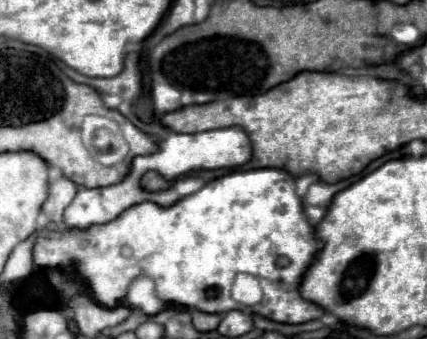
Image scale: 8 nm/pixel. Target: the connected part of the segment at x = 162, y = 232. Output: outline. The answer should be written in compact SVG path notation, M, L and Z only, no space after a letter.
M251 169L213 179L171 207L141 203L111 223L93 225L83 233L73 229L71 237L37 237L33 265L75 269L85 279L93 299L103 307L123 303L127 287L139 275L145 275L153 279L155 293L163 303L203 313L243 311L245 307L231 297L231 285L237 273L249 273L259 281L267 279L269 285L267 309L259 305L255 313L277 323L305 323L325 313L299 295L301 277L319 249L321 243L313 237L313 227L305 219L303 203L295 193L295 179L281 169Z

